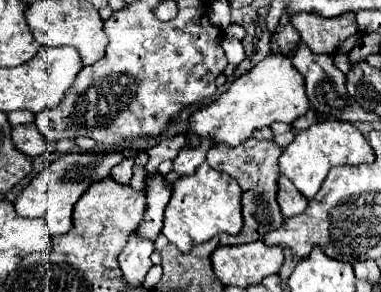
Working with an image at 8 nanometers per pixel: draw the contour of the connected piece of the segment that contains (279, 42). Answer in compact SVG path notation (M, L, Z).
M283 16L275 36L271 38L271 52L281 52L287 56L293 56L297 38L299 38L299 34L295 34L295 28L291 26L291 16Z

